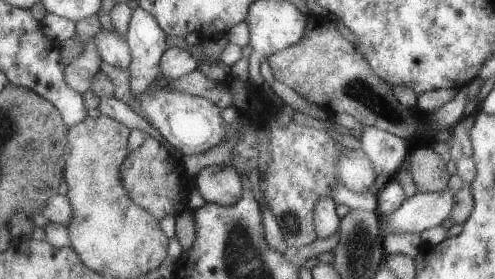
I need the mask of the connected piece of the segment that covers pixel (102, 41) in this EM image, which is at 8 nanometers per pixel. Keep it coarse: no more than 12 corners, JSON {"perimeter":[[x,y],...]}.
{"perimeter":[[105,28],[96,38],[104,61],[122,70],[132,55],[126,39]]}

